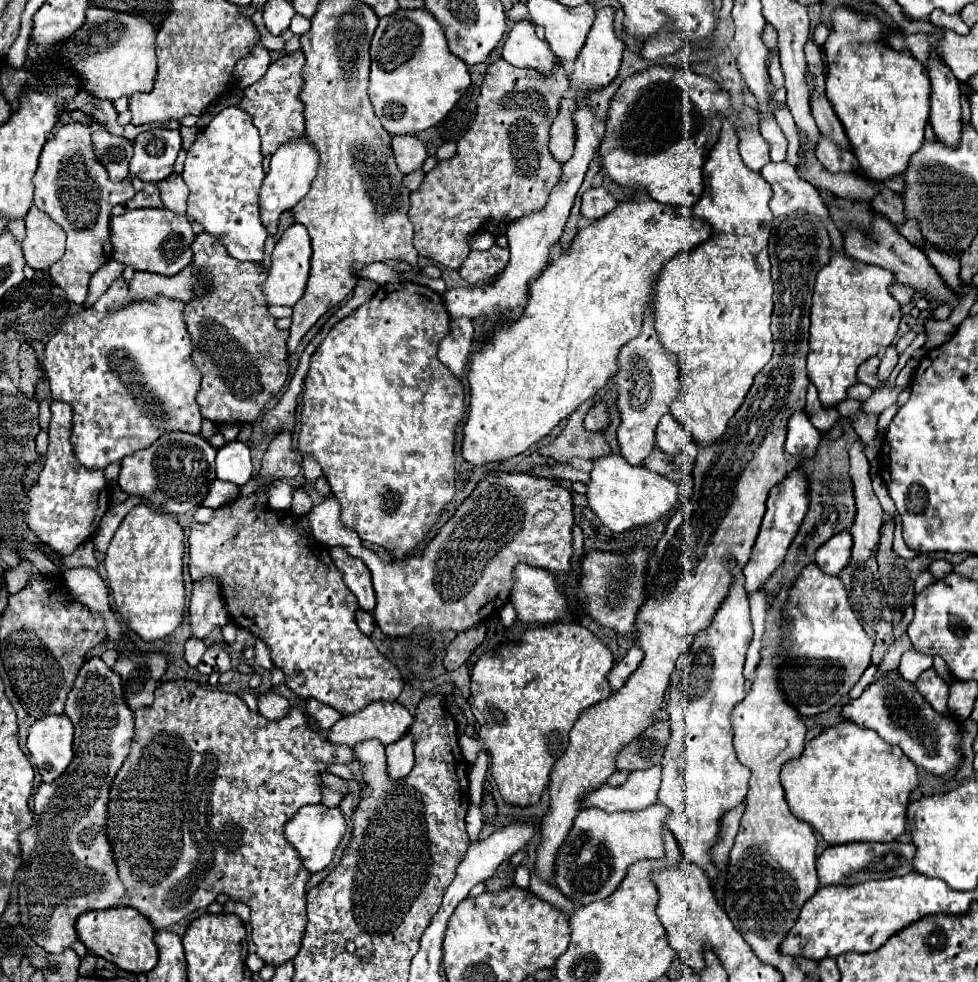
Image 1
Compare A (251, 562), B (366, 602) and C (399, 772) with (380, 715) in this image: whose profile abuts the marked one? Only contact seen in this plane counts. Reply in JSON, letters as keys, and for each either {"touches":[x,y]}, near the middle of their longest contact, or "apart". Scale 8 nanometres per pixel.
{"A":{"touches":[368,704]},"B":"apart","C":{"touches":[398,739]}}

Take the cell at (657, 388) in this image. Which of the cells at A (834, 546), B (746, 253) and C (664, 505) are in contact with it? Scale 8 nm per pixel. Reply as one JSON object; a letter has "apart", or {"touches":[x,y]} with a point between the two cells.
{"A":"apart","B":{"touches":[660,341]},"C":{"touches":[628,462]}}

